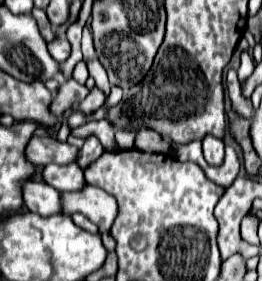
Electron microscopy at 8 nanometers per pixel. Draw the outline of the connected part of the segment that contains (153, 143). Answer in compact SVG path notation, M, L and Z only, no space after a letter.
M142 129L136 135L134 147L136 149L142 149L142 151L148 151L148 153L166 153L166 155L172 155L170 153L170 141L162 139L158 133L148 131L148 129Z

